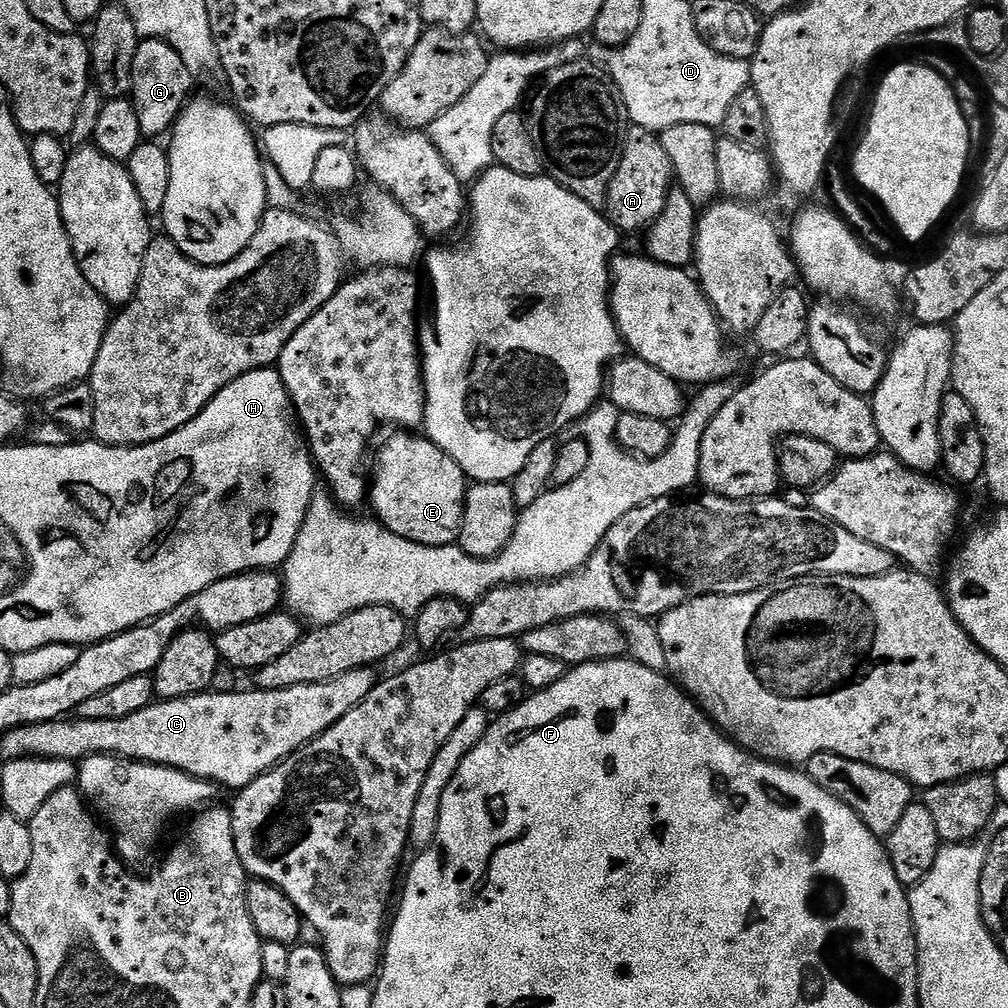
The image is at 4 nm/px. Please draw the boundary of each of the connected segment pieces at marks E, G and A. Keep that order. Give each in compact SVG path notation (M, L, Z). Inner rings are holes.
M408 430L395 433L376 452L376 469L370 472L370 505L375 519L390 529L398 538L418 542L422 546L446 546L460 539L460 523L464 517L466 477L464 471L427 435L413 434Z
M141 39L134 54L134 74L130 99L134 114L138 114L140 135L144 138L164 138L176 127L176 119L184 111L193 95L194 77L182 62L178 50L161 40ZM189 95L189 96L188 96ZM164 136L164 137L160 137Z
M629 127L622 162L608 187L606 215L621 233L643 233L662 214L669 192L674 188L672 163L662 150L659 135L645 128Z

